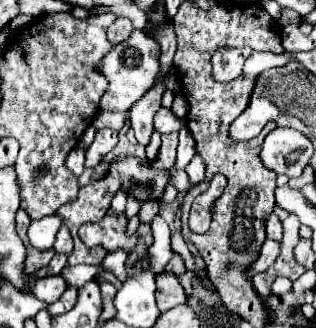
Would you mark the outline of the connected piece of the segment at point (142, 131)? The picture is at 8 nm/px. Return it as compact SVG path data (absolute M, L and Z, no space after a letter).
M160 80L158 84L154 84L132 108L130 108L130 126L134 130L136 140L142 146L148 146L150 136L152 136L152 120L154 114L160 110L160 98L164 94L164 82Z

